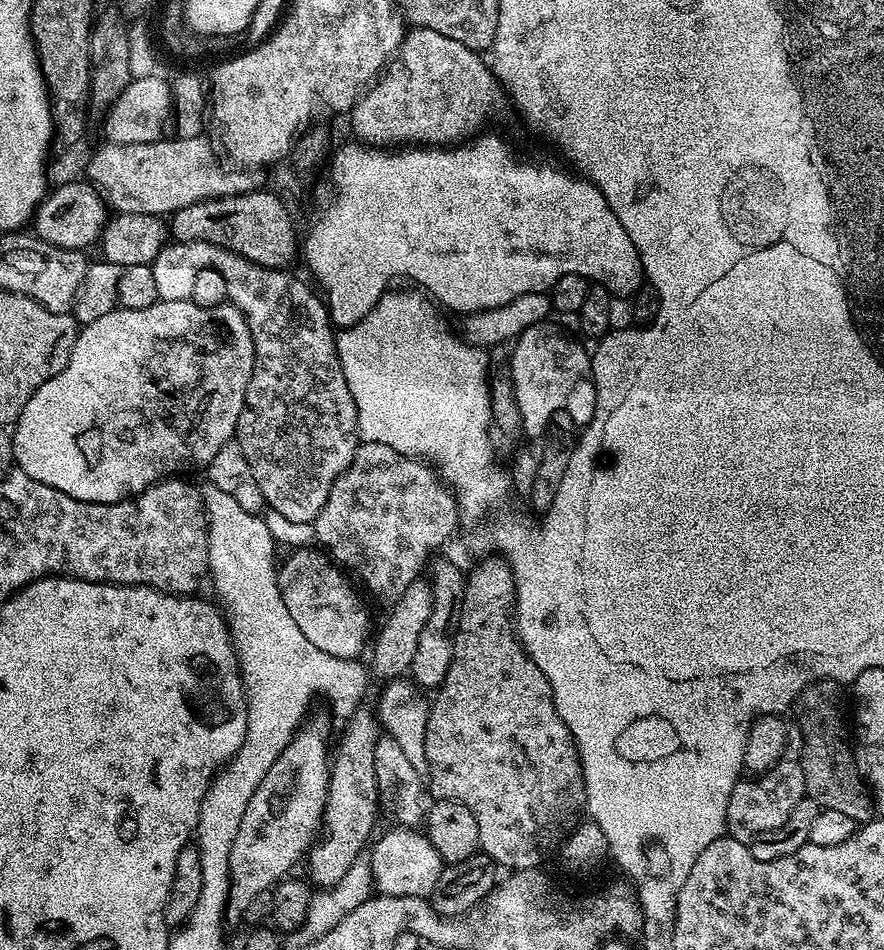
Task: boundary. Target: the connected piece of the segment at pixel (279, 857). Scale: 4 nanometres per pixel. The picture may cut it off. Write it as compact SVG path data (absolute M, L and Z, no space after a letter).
M300 725L300 730L296 737L286 746L286 750L282 750L282 754L278 754L278 762L274 762L274 766L270 766L270 770L266 773L266 778L262 778L262 786L258 786L258 790L254 790L254 798L250 798L250 806L246 806L246 814L242 814L242 823L238 826L238 834L234 834L234 846L230 846L230 870L228 878L232 885L228 891L228 899L226 901L226 916L229 921L236 920L252 903L256 900L259 892L267 893L269 889L280 883L289 875L288 872L296 863L305 859L306 853L313 844L316 843L322 832L322 825L318 822L314 824L290 824L290 802L296 802L296 796L300 796L300 780L310 782L310 786L329 780L330 777L330 756L320 756L322 764L318 768L316 764L316 772L306 772L306 734L312 726Z

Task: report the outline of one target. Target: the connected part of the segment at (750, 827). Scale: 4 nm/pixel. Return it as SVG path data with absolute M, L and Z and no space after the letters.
M792 726L788 730L788 745L780 757L774 760L773 768L761 774L757 780L741 778L737 780L734 790L730 790L730 802L726 804L727 835L733 840L750 842L762 830L770 830L773 826L782 826L790 815L790 810L798 806L805 796L804 775L800 761L802 734L799 727Z

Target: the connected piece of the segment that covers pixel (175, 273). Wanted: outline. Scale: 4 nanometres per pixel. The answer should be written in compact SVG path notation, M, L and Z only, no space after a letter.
M168 242L163 245L155 261L151 263L154 270L154 282L158 286L160 300L187 301L190 297L190 290L194 287L194 274L203 268L213 268L226 278L226 294L228 300L240 313L244 315L244 320L250 326L250 334L254 338L254 374L250 378L250 386L246 388L246 398L244 399L244 409L238 418L238 426L234 437L235 443L242 446L242 454L246 454L246 462L250 462L250 470L254 470L254 482L258 482L258 490L262 490L262 498L265 505L271 511L282 514L282 518L290 518L290 522L295 524L312 524L316 515L326 506L326 498L330 498L330 490L339 476L344 475L344 471L354 462L354 454L360 447L362 441L358 430L358 410L354 406L354 398L350 394L350 386L346 386L346 374L342 374L340 359L336 353L337 333L331 316L328 314L328 305L319 295L316 296L299 280L296 276L291 276L291 271L278 268L263 268L222 246L214 246L210 242Z

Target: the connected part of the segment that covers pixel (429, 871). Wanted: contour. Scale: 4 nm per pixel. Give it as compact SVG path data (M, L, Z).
M392 826L392 829L378 840L371 845L373 848L372 856L370 855L375 891L382 896L431 897L440 872L446 865L427 835L416 828Z

